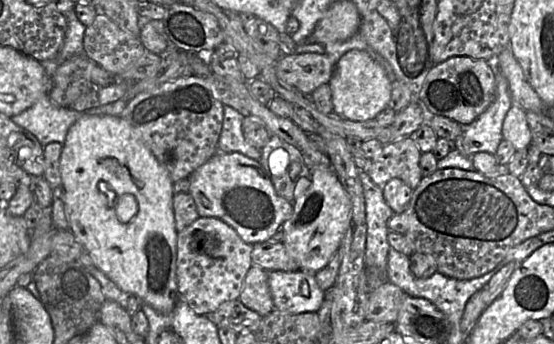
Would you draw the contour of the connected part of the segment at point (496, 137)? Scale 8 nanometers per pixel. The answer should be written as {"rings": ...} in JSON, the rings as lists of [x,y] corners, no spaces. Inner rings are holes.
{"rings":[[[495,70],[496,94],[490,106],[472,123],[464,127],[464,144],[471,155],[479,152],[495,154],[503,139],[503,122],[513,105],[506,77]]]}

